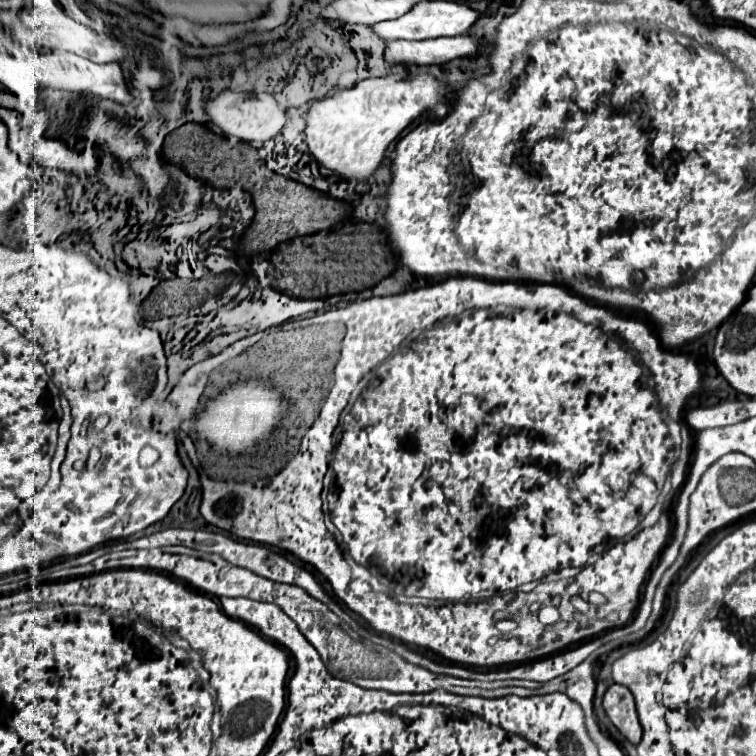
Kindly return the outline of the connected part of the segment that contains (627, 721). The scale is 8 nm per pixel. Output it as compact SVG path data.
M612 684L604 694L604 710L612 724L632 742L640 742L642 726L638 722L638 714L634 708L634 696L628 688L620 684Z

